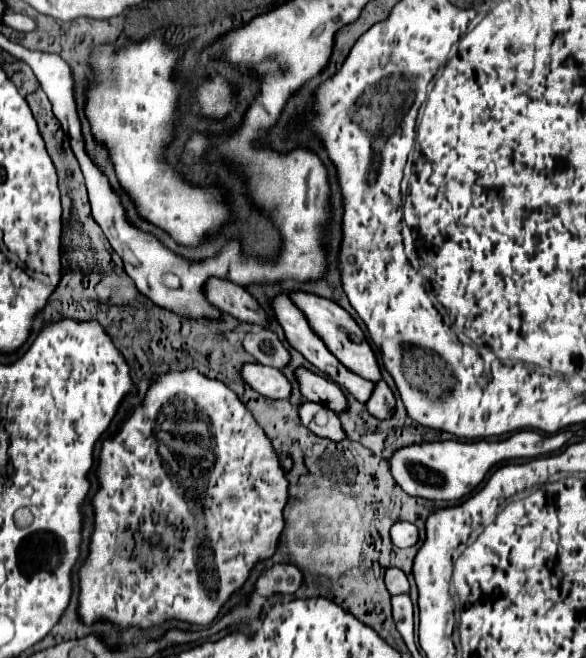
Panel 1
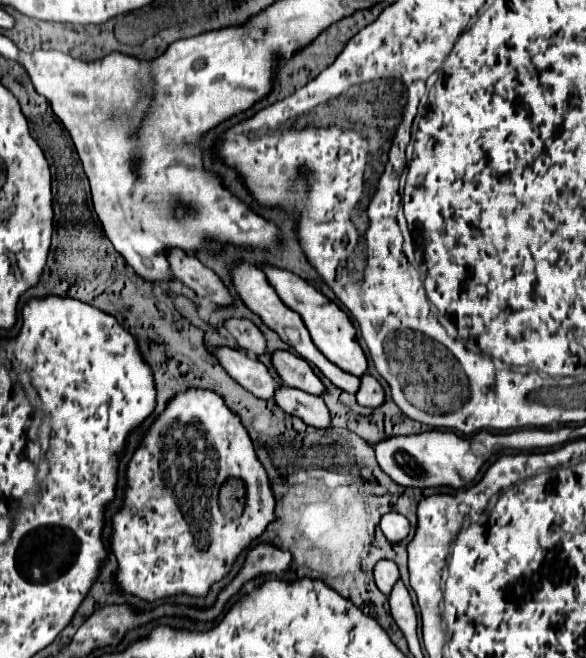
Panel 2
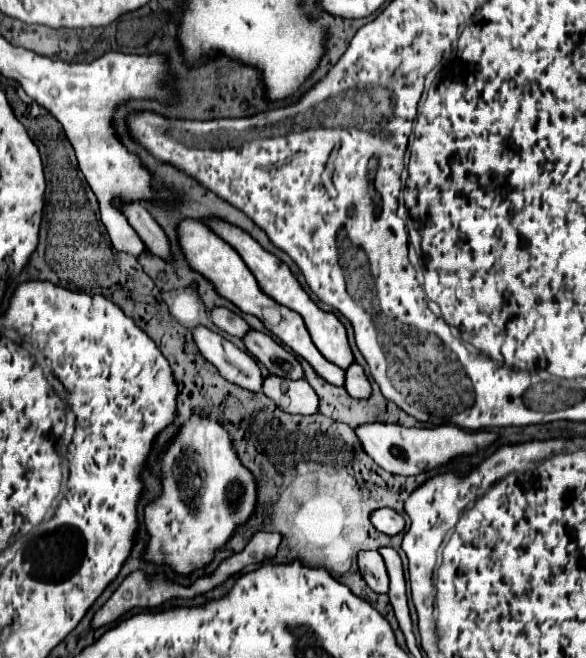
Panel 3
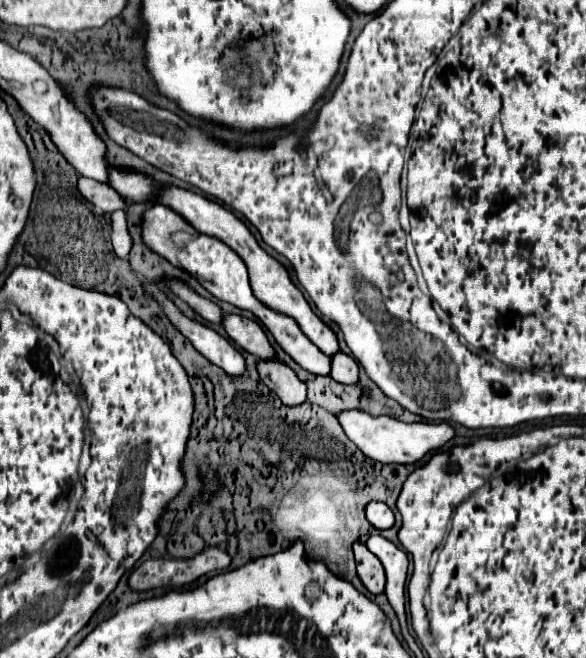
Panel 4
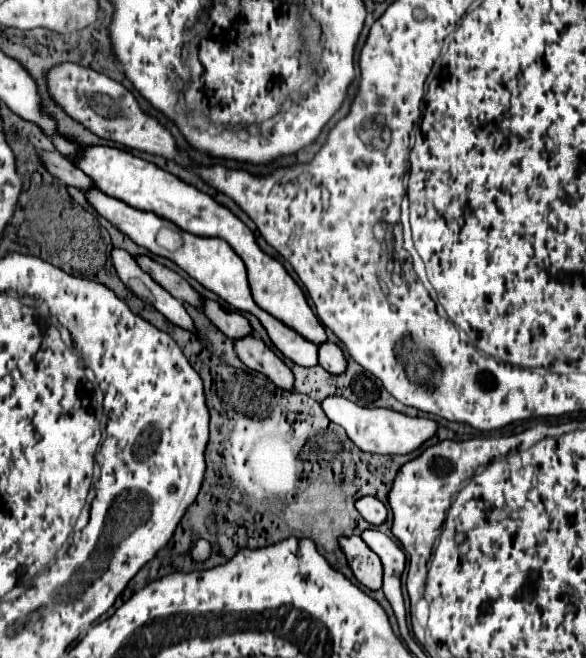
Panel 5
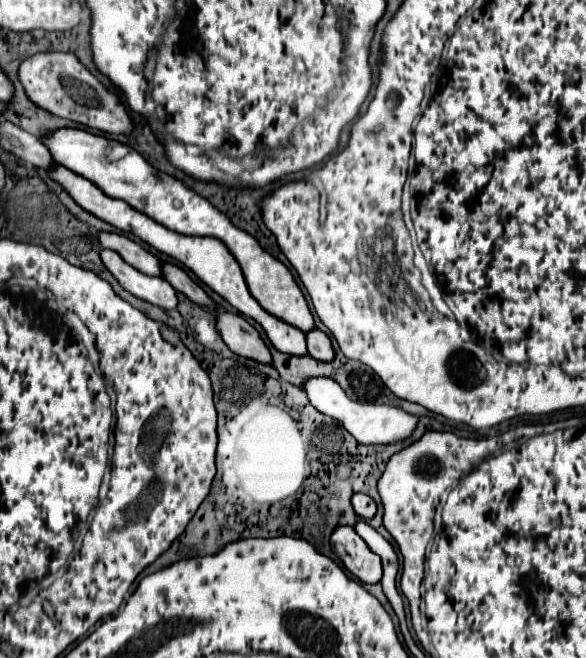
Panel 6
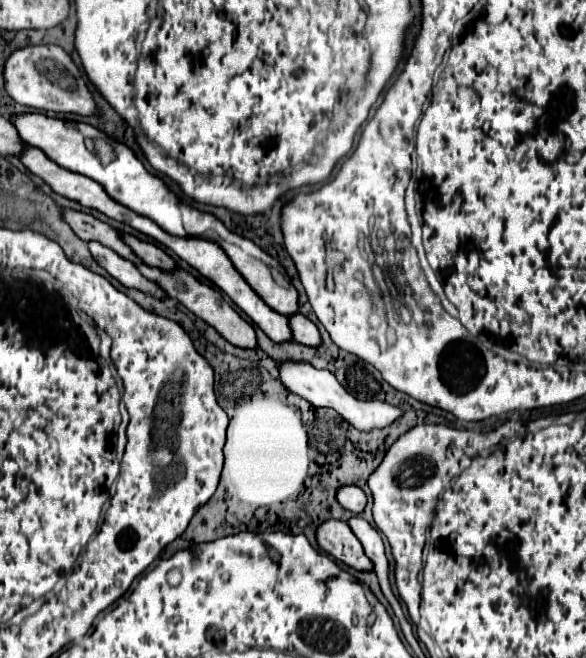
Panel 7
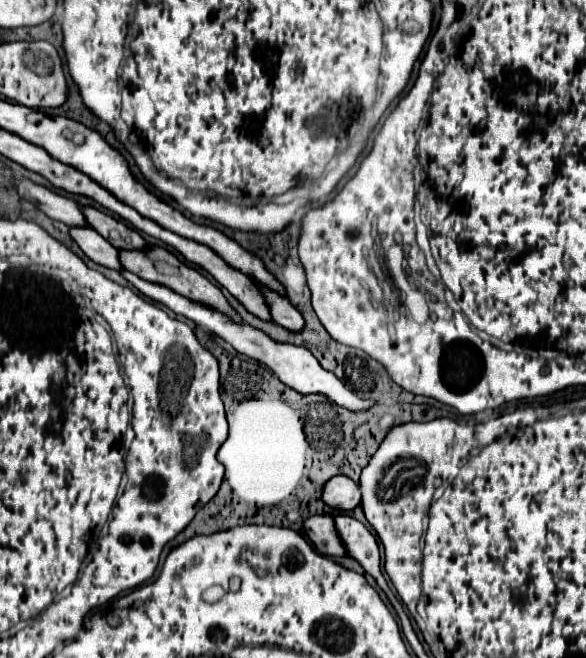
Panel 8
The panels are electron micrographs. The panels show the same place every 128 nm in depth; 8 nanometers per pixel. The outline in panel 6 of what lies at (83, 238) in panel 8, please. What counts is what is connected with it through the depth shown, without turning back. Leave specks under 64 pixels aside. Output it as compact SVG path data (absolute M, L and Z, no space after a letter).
M102 250L100 258L104 262L104 266L112 272L112 276L120 282L120 286L124 290L128 290L130 294L156 304L164 310L174 310L178 300L176 300L176 290L164 280L164 278L156 278L156 276L146 276L142 272L138 272L136 268L128 266L118 252L114 250Z

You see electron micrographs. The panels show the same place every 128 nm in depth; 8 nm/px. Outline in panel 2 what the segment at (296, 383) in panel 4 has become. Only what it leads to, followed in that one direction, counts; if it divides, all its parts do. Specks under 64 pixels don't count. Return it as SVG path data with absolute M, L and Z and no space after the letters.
M278 386L274 394L274 402L292 416L298 416L308 426L314 428L328 428L330 426L330 412L322 398L316 398L314 394L302 394L300 390L292 386Z

